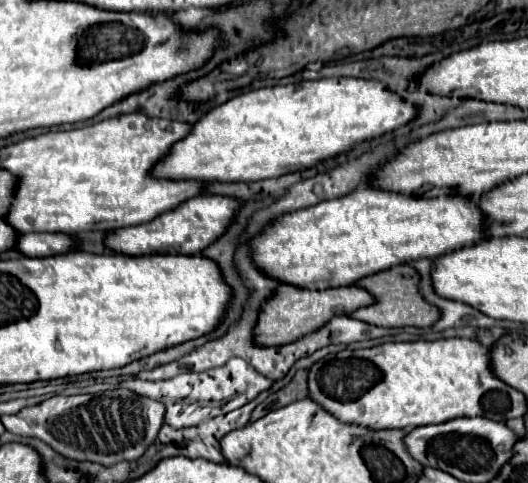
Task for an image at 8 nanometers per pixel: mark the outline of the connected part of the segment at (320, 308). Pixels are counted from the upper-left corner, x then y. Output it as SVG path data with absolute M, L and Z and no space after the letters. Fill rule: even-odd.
M281 285L277 287L275 295L267 301L267 305L263 305L263 315L257 321L255 339L257 343L263 343L263 345L285 345L285 343L297 341L303 335L319 331L323 325L331 321L331 317L349 315L359 307L367 307L373 303L375 303L375 297L359 285L321 289L321 291L295 287L295 285Z

